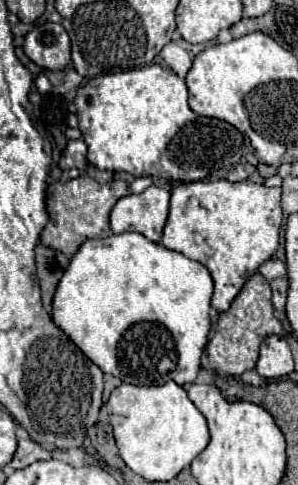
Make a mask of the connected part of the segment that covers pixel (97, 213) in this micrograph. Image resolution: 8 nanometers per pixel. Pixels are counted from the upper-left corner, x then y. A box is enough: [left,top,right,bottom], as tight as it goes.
[41,175,129,257]

